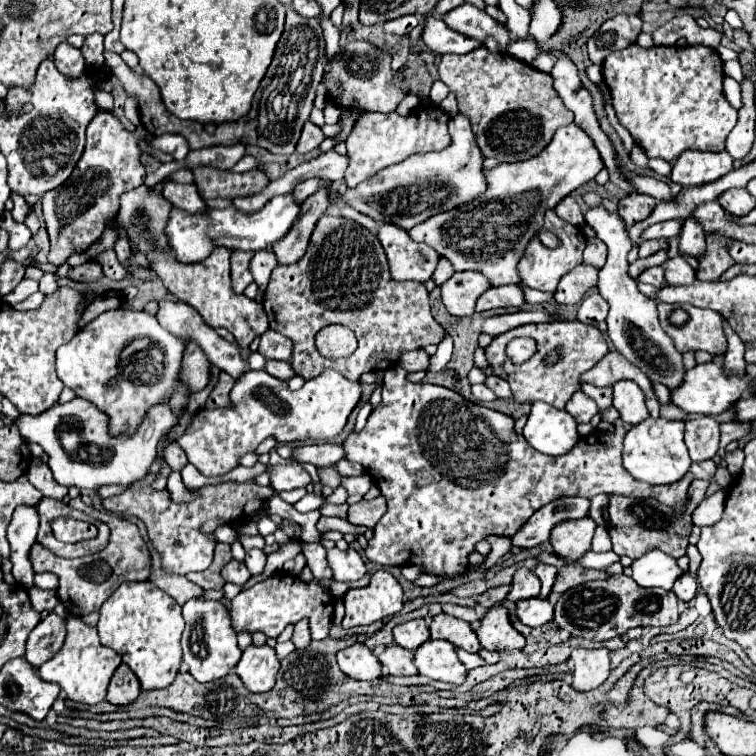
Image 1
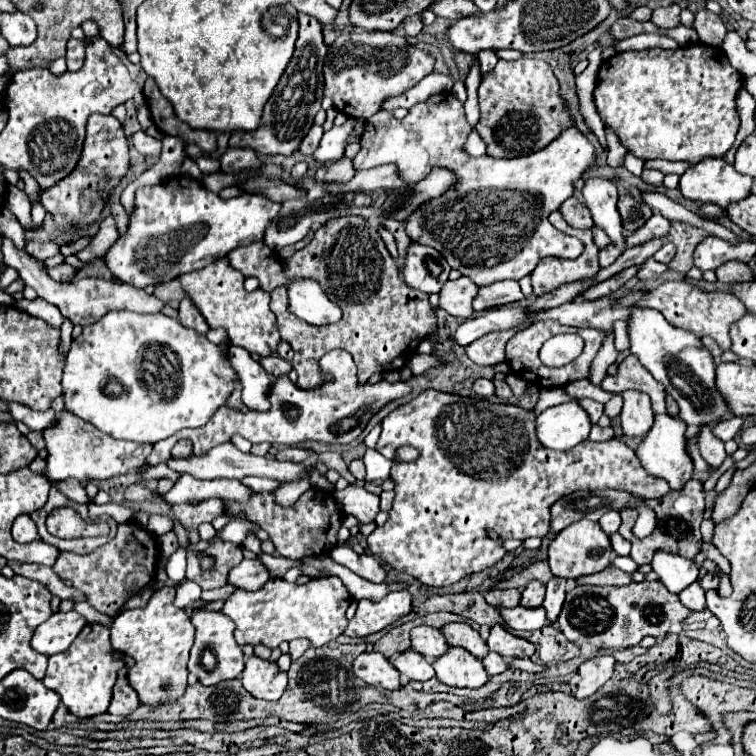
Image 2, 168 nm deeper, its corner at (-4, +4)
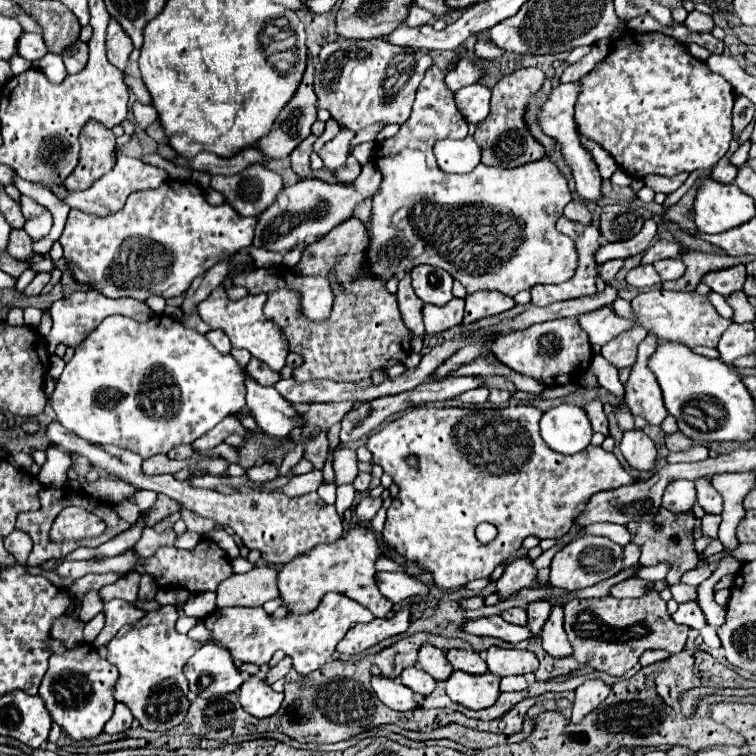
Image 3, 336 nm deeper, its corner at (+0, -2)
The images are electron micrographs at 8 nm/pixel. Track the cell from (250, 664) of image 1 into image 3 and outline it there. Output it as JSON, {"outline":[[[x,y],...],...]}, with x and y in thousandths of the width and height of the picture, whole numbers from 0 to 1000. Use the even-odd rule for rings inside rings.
{"outline":[[[331,894],[315,910],[315,926],[328,944],[333,944],[339,950],[352,950],[352,947],[360,947],[362,942],[368,942],[373,926],[376,926],[376,918],[362,915],[360,907],[349,897]]]}

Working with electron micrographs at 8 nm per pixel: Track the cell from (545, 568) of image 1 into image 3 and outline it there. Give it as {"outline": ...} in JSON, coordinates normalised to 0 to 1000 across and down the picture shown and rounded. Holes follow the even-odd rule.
{"outline":[[[741,799],[730,802],[730,810],[714,836],[714,844],[717,844],[717,854],[725,865],[743,868],[743,870],[757,865],[754,849],[749,847],[749,836],[743,831],[743,802]]]}

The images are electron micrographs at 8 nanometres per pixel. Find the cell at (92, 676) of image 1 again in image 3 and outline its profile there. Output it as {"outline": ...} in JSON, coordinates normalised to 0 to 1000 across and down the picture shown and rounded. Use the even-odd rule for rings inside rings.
{"outline":[[[106,852],[85,865],[66,868],[63,889],[53,905],[53,921],[69,947],[69,952],[98,979],[124,976],[135,968],[138,958],[151,942],[151,905],[156,886],[138,876],[122,852]]]}

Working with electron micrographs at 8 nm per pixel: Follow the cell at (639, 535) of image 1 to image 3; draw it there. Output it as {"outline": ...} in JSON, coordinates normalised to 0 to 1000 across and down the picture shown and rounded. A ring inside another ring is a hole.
{"outline":[[[873,672],[868,685],[873,693],[873,701],[865,701],[857,690],[833,690],[828,698],[833,704],[833,717],[841,720],[847,725],[847,746],[849,749],[868,749],[868,746],[886,746],[884,754],[884,772],[897,772],[902,757],[915,754],[923,749],[926,735],[918,725],[918,696],[921,696],[921,685],[915,677],[902,677],[902,680],[892,680],[881,672]]]}

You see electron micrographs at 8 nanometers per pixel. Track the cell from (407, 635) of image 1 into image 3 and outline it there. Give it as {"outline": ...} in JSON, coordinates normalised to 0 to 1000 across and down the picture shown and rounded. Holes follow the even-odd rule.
{"outline":[[[558,852],[553,860],[553,881],[563,886],[574,899],[590,899],[601,884],[595,884],[595,876],[590,873],[587,862],[571,852]]]}

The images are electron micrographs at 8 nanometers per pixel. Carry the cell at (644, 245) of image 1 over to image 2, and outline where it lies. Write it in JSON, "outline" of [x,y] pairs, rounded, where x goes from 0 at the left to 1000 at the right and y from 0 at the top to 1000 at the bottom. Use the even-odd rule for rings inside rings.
{"outline":[[[878,320],[878,325],[865,336],[865,341],[876,349],[884,349],[892,341],[892,336],[894,336],[894,325],[889,320]]]}

